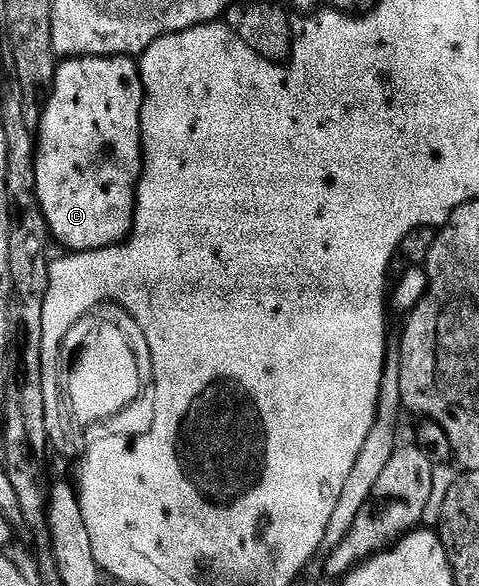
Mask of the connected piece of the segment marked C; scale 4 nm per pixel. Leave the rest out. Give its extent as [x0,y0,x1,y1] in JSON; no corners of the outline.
[35,55,143,253]

